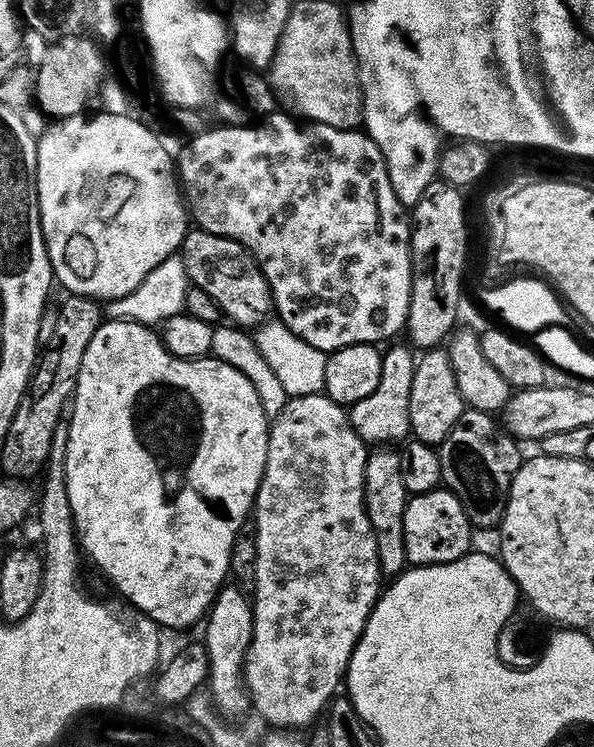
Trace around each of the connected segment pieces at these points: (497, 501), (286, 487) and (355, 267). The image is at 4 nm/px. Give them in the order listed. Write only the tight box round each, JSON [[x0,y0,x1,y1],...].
[[438,408,522,529],[244,394,382,730],[178,114,412,353]]

